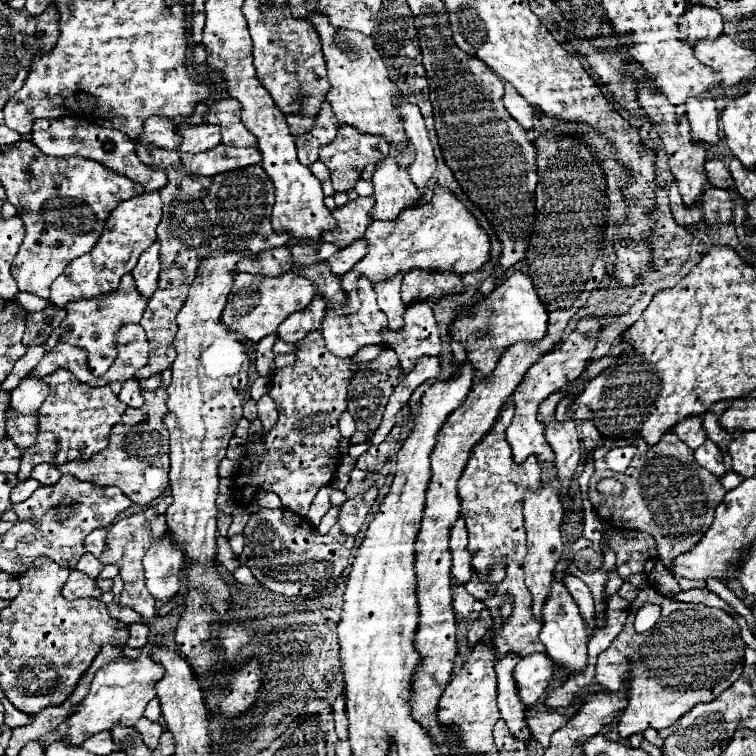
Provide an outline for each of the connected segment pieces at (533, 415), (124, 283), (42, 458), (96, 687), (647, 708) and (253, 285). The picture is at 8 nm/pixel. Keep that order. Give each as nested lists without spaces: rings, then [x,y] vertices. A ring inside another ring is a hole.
[[[585,316],[577,322],[575,330],[569,334],[567,340],[561,342],[559,348],[547,352],[539,362],[535,362],[523,382],[515,388],[513,392],[513,404],[515,404],[515,416],[513,422],[509,424],[505,438],[513,450],[513,460],[515,462],[523,462],[529,454],[539,456],[545,462],[553,462],[553,450],[549,446],[549,442],[545,440],[543,434],[543,424],[537,420],[537,408],[539,404],[553,392],[557,392],[561,386],[573,382],[575,378],[579,378],[579,374],[583,372],[583,368],[587,366],[587,362],[591,360],[591,354],[597,346],[597,338],[601,334],[601,318],[599,316]]]
[[[125,274],[115,292],[99,298],[89,298],[83,302],[71,302],[71,306],[67,306],[65,320],[57,328],[53,328],[51,336],[43,346],[45,350],[53,350],[57,344],[71,344],[71,346],[85,348],[89,356],[91,372],[95,376],[103,376],[117,356],[117,344],[115,344],[117,332],[127,324],[139,324],[145,308],[147,308],[147,298],[139,294],[133,276]]]
[[[55,370],[53,374],[49,374],[47,378],[47,384],[51,386],[51,394],[47,396],[47,400],[41,404],[39,408],[39,438],[37,438],[37,444],[35,448],[31,450],[23,450],[23,458],[21,458],[21,468],[17,472],[19,480],[27,480],[31,476],[31,470],[33,466],[41,464],[41,462],[47,462],[47,464],[65,464],[69,460],[85,460],[85,458],[91,458],[93,454],[97,454],[99,450],[107,448],[107,440],[109,440],[109,432],[111,428],[121,420],[121,414],[125,412],[125,404],[111,392],[109,386],[99,386],[99,388],[93,388],[89,384],[83,384],[83,382],[77,382],[77,378],[67,372],[67,370]]]
[[[157,634],[153,642],[147,642],[143,648],[139,648],[137,658],[121,656],[121,658],[115,658],[113,662],[103,664],[97,670],[89,694],[83,698],[79,708],[67,720],[67,724],[69,724],[69,730],[67,730],[69,744],[77,746],[79,742],[89,738],[91,734],[97,734],[101,730],[111,730],[115,722],[121,722],[125,726],[135,726],[135,722],[143,716],[143,710],[145,710],[147,702],[151,698],[155,698],[157,680],[163,678],[163,674],[165,674],[165,668],[151,658],[151,650],[161,646],[163,640],[165,640],[165,636]]]
[[[649,588],[649,590],[639,592],[635,602],[629,606],[629,614],[627,614],[627,622],[623,630],[617,634],[611,646],[599,654],[597,670],[595,670],[595,686],[607,692],[617,692],[617,690],[627,692],[627,708],[621,712],[621,718],[617,724],[619,736],[627,740],[631,734],[645,732],[647,728],[655,728],[655,730],[669,728],[695,704],[711,702],[713,698],[717,698],[723,690],[727,690],[741,676],[741,670],[745,664],[743,652],[745,652],[745,644],[739,636],[739,626],[735,626],[735,620],[729,614],[723,614],[723,610],[715,610],[703,604],[677,602]],[[645,602],[653,602],[661,606],[663,630],[647,630],[643,634],[635,632],[633,618],[635,618],[635,612]]]
[[[291,272],[281,274],[281,276],[261,276],[261,274],[237,274],[233,288],[227,298],[227,306],[221,314],[223,324],[233,330],[243,334],[247,340],[259,342],[267,334],[273,334],[277,326],[293,312],[303,310],[311,304],[315,296],[315,288],[311,282],[303,276],[295,276]]]

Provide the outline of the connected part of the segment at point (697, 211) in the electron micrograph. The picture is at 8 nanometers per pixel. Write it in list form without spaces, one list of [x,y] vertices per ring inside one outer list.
[[[677,182],[671,184],[669,188],[669,204],[671,204],[671,212],[673,212],[673,218],[681,224],[681,226],[691,226],[691,224],[697,224],[701,220],[701,208],[699,204],[691,204],[687,206],[681,196],[679,196],[679,190],[677,190]]]

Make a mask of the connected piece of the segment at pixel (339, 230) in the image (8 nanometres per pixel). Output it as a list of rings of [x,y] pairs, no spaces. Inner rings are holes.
[[[359,196],[357,200],[347,202],[345,206],[339,206],[333,210],[333,218],[337,220],[337,228],[331,232],[323,232],[323,242],[337,244],[341,248],[349,246],[353,240],[361,238],[369,226],[373,198]]]

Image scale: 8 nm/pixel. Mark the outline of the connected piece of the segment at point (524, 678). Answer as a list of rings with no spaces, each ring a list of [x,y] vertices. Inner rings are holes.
[[[541,652],[529,654],[515,666],[515,684],[519,686],[519,696],[527,708],[541,700],[555,676],[555,662]]]

